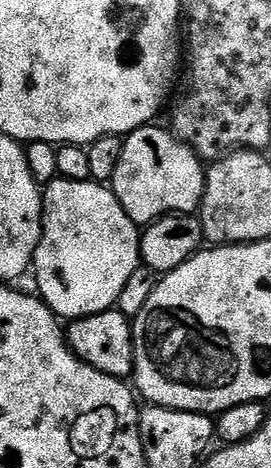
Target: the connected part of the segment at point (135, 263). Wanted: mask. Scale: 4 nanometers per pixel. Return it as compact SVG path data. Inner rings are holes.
M28 143L26 156L32 176L44 186L41 241L31 269L32 275L37 275L36 291L45 305L65 322L81 319L87 310L95 313L112 309L123 286L127 286L128 279L141 266L142 229L123 210L110 187L94 180L57 178L54 145Z

